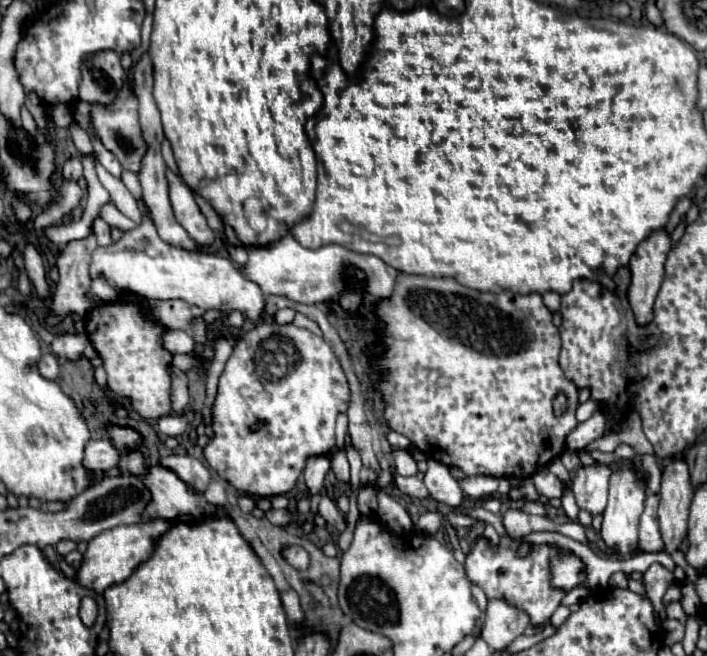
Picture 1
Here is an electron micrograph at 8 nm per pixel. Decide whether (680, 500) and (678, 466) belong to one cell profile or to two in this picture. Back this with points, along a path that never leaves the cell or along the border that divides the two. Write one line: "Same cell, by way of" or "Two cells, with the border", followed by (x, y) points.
Same cell, by way of (684, 475)

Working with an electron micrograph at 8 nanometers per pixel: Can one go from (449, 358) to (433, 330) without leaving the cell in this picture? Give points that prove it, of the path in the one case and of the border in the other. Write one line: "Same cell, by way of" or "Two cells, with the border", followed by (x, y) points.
Same cell, by way of (433, 345)

